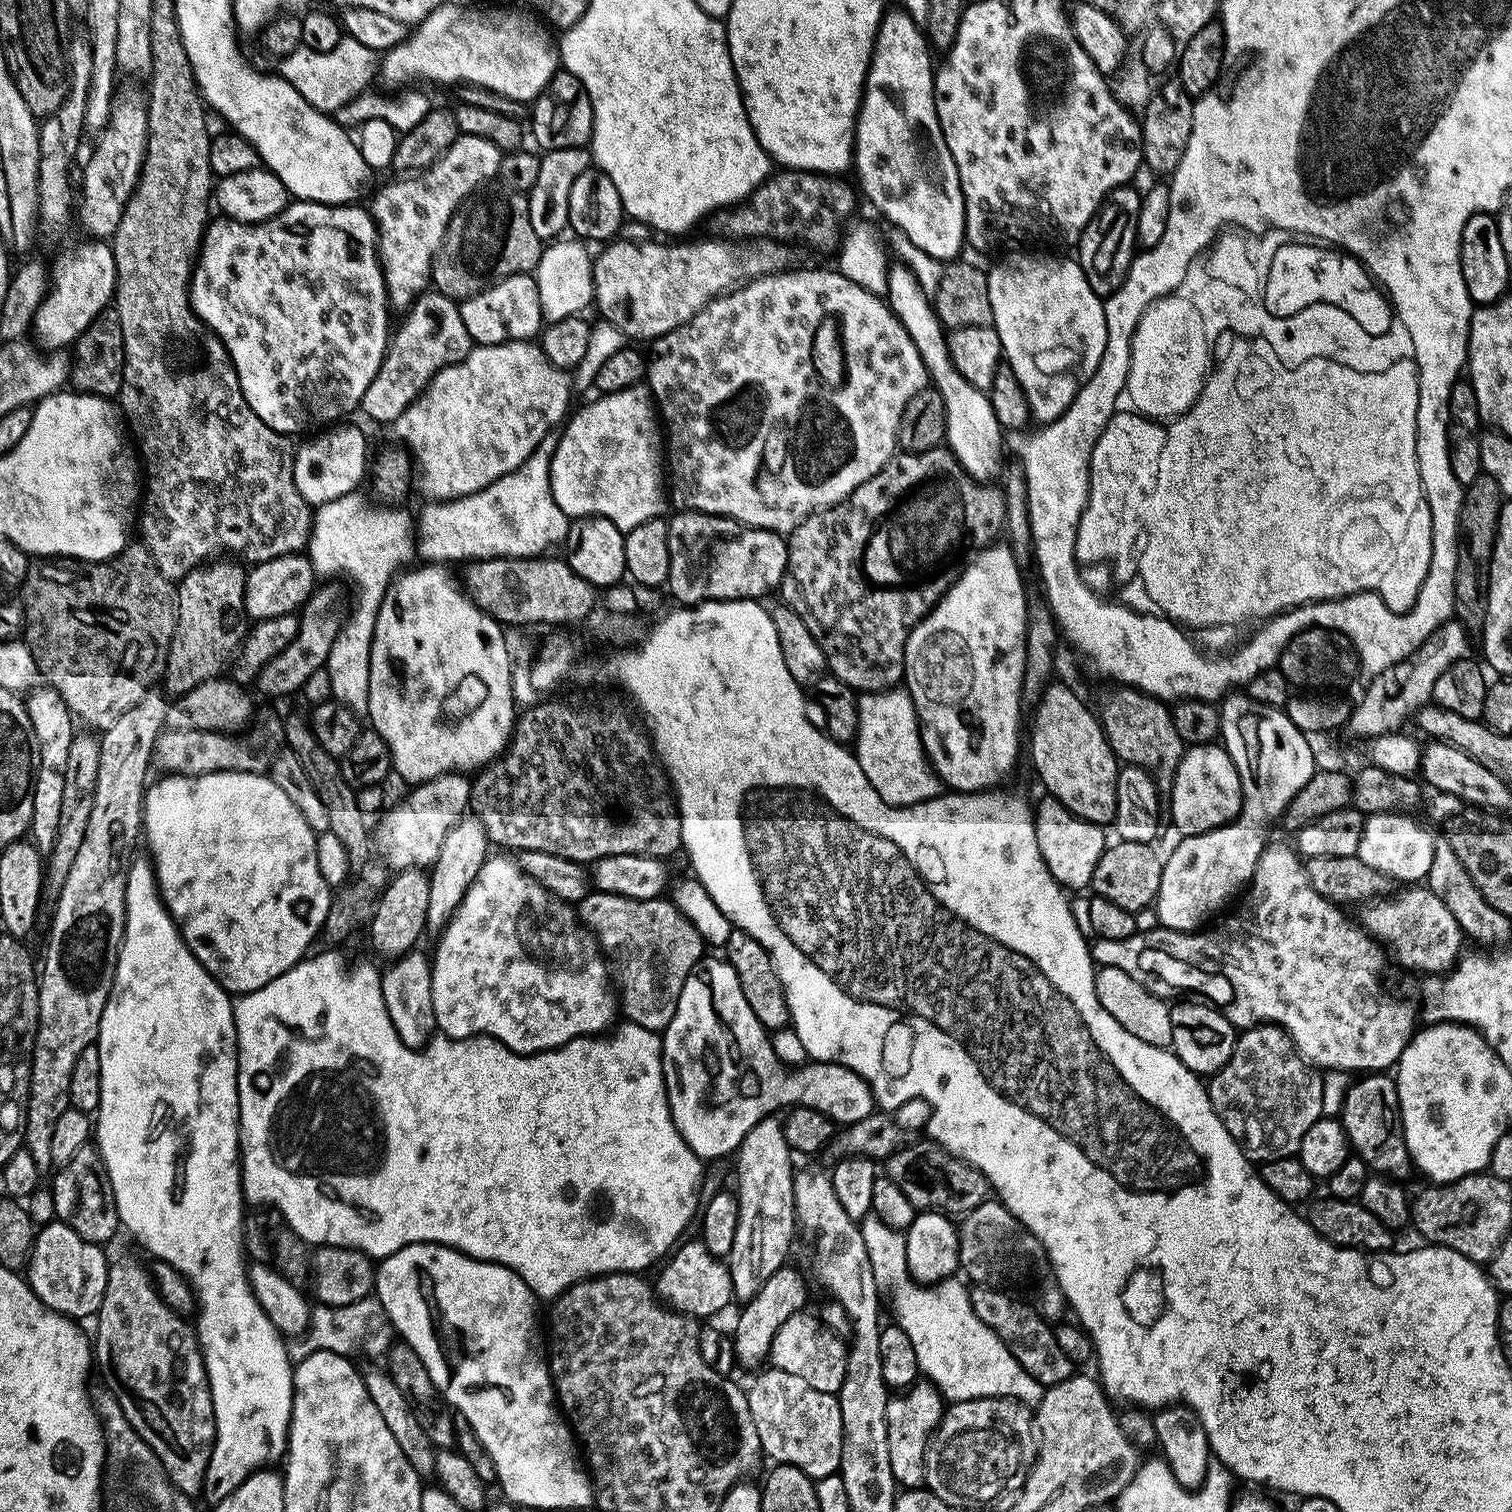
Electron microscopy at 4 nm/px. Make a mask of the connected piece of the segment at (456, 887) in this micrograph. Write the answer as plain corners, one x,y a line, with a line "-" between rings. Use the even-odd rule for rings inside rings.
465,818
456,823
446,834
442,850
430,869
430,910
428,911
428,928
443,929
452,919
457,906
462,902
466,890
478,878
478,870
490,855
488,835
474,818

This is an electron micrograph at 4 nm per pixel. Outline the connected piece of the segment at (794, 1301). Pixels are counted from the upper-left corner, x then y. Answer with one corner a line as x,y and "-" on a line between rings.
785,1266
774,1270
770,1279
762,1285
762,1290
758,1290
758,1294
754,1294
754,1298
750,1298
741,1307
744,1309
736,1320
736,1332
734,1331
737,1365
745,1364
748,1368
759,1369
759,1364
769,1359
774,1334
778,1334
782,1322
786,1322
786,1318
790,1318
796,1312
805,1311
807,1304
804,1303
807,1300
808,1284
798,1269

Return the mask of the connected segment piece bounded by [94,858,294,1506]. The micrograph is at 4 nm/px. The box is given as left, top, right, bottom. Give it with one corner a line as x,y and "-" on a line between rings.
133,859
128,866
128,877
126,878
126,926
124,927
124,937
122,938
122,946
118,954
118,962
116,963
116,973
114,974
114,982
112,983
112,993
106,1002
106,1010
102,1010
102,1022
100,1023
100,1033
96,1035
95,1046
98,1054
102,1058
102,1098
100,1099
100,1106
94,1113
94,1146
100,1152
102,1162
106,1166
106,1174
108,1175
108,1185
112,1187
112,1196
116,1200
116,1209
120,1215
120,1223
123,1231
129,1232
146,1251
152,1255
156,1260
164,1260
170,1266
174,1266
174,1270
178,1270
178,1274
182,1274
188,1279
189,1286
192,1287
192,1293
196,1296
196,1308
198,1311
194,1316
194,1331
196,1339
200,1341
200,1353
204,1356
204,1369
208,1375
208,1385
212,1391
212,1405
214,1406
214,1418
216,1419
216,1440
212,1444
212,1457
210,1458
210,1466
206,1470
206,1478
204,1479
204,1490
202,1493
203,1499
209,1500
209,1505
215,1506
219,1500
225,1500
239,1484
244,1483
253,1474
261,1471
271,1460
276,1460
285,1455
288,1447
288,1427
292,1421
292,1403
294,1402
294,1386
292,1385
292,1374
294,1371
293,1361
288,1361
288,1348
285,1337
277,1332
274,1325
271,1324
270,1318
263,1312
261,1306
258,1304
258,1299
254,1296
251,1286
248,1283
248,1269
249,1265
246,1263
246,1251
244,1245
244,1220
246,1217
246,1201
244,1198
244,1189
242,1187
242,1169
240,1167
240,1103
238,1102
238,1066
236,1065
236,1023
234,1022
234,1014
232,1013
232,1006
234,1003
233,997
225,992
222,985
212,977
210,973
205,970
198,962
198,958
194,958
194,954
186,946
186,942
180,937
180,930
176,927
176,921
173,920
172,915
168,913
168,909
164,907
164,901
160,898
160,890
156,887
156,874
153,865
147,859
139,860

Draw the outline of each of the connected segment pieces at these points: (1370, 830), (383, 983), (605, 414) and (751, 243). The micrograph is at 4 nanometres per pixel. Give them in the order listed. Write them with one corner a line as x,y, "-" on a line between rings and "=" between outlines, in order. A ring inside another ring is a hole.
1378,812
1364,821
1362,842
1358,842
1356,856
1366,866
1374,866
1396,882
1420,882
1425,879
1433,862
1435,834
1427,832
1411,815
1398,812
=
413,950
391,961
387,967
380,972
380,993
386,1014
390,1014
390,1022
407,1048
423,1049
437,1031
432,993
432,961
427,955
423,956
420,950
=
647,383
595,398
567,417
550,466
550,486
569,518
604,516
626,533
668,510
662,424
=
652,238
647,240
626,240
617,239
615,242
609,243
600,253
595,253
592,262
592,294
594,297
594,308
600,311
599,315
603,319
608,320
614,326
618,326
618,330
624,332
625,337
636,340
645,340
651,342
657,336
664,336
667,332
673,332
678,326
682,326
686,322
690,322
690,318
694,318
707,304
716,297
731,292
733,288
741,287
750,280
757,280
760,276
775,276
778,272
783,272
789,267
788,264
788,248
787,243
771,238
748,238
743,242
733,242
728,238
711,238
712,240
696,240
693,244
655,244

